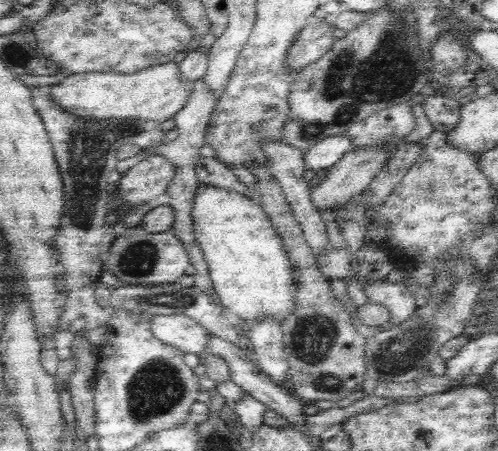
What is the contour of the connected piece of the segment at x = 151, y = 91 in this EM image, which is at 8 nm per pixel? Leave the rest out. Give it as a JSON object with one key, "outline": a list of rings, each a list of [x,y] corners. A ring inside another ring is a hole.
{"outline":[[[180,57],[160,66],[150,66],[134,74],[115,72],[84,72],[66,74],[68,78],[49,88],[49,95],[62,110],[80,118],[94,120],[130,119],[151,120],[162,124],[182,110],[187,101],[191,84],[179,75]]]}

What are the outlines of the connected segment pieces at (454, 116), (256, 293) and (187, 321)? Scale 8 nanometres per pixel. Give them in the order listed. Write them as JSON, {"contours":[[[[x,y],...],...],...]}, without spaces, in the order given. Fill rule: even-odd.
{"contours":[[[[451,93],[443,95],[429,95],[423,97],[422,105],[429,122],[435,131],[442,131],[446,134],[456,128],[460,120],[461,104],[455,98],[448,98]]],[[[199,185],[191,215],[193,235],[223,309],[230,308],[245,327],[262,317],[274,317],[282,324],[295,305],[293,270],[263,206],[238,192]]],[[[153,315],[152,336],[162,344],[168,344],[182,353],[198,355],[207,351],[208,338],[206,329],[191,318],[180,315]]]]}

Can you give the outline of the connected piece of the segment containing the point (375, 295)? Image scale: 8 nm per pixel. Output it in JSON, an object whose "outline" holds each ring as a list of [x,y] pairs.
{"outline":[[[378,280],[371,285],[361,284],[361,288],[368,303],[380,303],[388,309],[390,326],[400,325],[408,320],[417,307],[414,295],[402,283],[382,283]]]}

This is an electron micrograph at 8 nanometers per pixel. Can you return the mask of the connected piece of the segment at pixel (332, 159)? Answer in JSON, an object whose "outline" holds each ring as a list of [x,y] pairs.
{"outline":[[[346,134],[330,136],[318,141],[303,152],[304,171],[330,168],[344,153],[348,152],[350,145],[350,137]]]}

